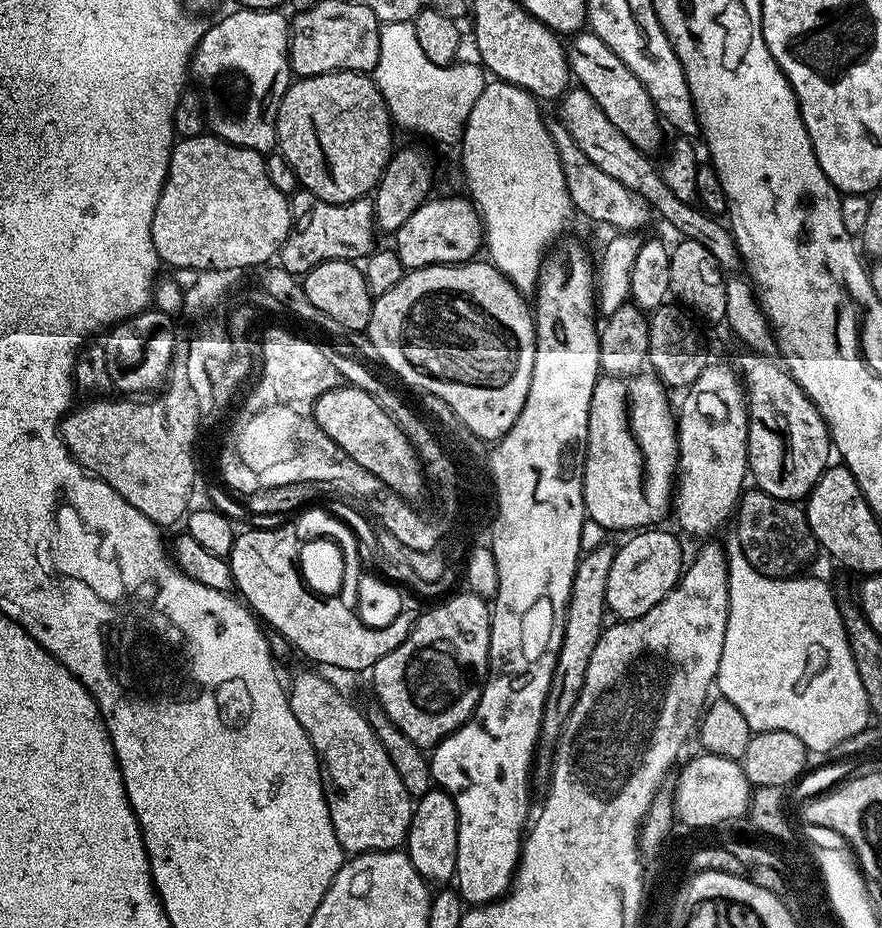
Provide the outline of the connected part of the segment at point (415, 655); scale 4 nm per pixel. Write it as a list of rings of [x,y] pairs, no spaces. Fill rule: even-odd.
[[[471,590],[460,592],[457,596],[452,596],[449,600],[444,600],[441,604],[433,606],[429,612],[424,612],[421,616],[415,617],[410,634],[405,640],[394,650],[390,650],[390,654],[386,654],[386,658],[378,658],[378,662],[370,670],[372,676],[372,688],[376,691],[374,696],[375,703],[379,704],[382,710],[386,710],[386,714],[390,718],[390,722],[394,722],[394,726],[398,726],[398,730],[402,730],[402,734],[406,734],[406,738],[410,738],[410,742],[414,742],[420,748],[431,750],[440,743],[442,738],[446,738],[455,728],[460,728],[467,722],[476,711],[476,703],[480,701],[480,690],[482,681],[488,675],[488,647],[490,646],[490,626],[492,625],[492,613],[490,604],[483,596],[476,595]]]

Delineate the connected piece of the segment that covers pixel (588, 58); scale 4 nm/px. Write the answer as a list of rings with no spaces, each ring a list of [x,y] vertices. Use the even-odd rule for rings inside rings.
[[[591,30],[575,33],[567,41],[566,51],[571,79],[584,88],[598,106],[602,106],[602,114],[606,114],[606,118],[610,118],[610,122],[614,122],[614,126],[618,126],[618,130],[634,142],[639,152],[652,154],[659,146],[665,129],[650,94],[646,94],[646,86],[634,78],[634,70],[630,70],[630,66],[626,66],[626,62],[622,62],[622,58],[618,58],[618,54],[614,54],[614,50],[610,50],[610,46],[606,46],[606,42],[602,42],[602,38],[595,36]]]

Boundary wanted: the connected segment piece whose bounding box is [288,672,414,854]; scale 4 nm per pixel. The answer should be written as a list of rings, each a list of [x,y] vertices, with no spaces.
[[[300,672],[293,678],[288,705],[320,759],[330,822],[334,822],[334,834],[338,834],[345,853],[399,849],[408,838],[414,800],[402,786],[402,778],[398,778],[398,770],[394,770],[394,762],[390,762],[390,754],[374,734],[367,715],[316,672]]]

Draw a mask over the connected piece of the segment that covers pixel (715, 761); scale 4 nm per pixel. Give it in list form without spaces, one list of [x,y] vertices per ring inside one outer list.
[[[699,754],[676,776],[676,792],[671,793],[672,807],[677,821],[680,820],[691,830],[713,829],[715,822],[723,823],[736,819],[737,813],[746,813],[748,804],[752,800],[753,787],[749,784],[746,774],[742,770],[739,760],[718,758],[707,754]]]

